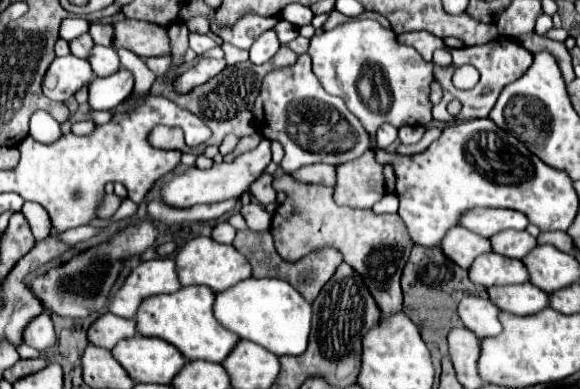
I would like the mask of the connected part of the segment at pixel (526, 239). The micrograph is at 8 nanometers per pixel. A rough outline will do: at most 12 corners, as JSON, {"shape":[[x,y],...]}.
{"shape":[[501,231],[491,237],[493,251],[523,259],[537,247],[527,231]]}

